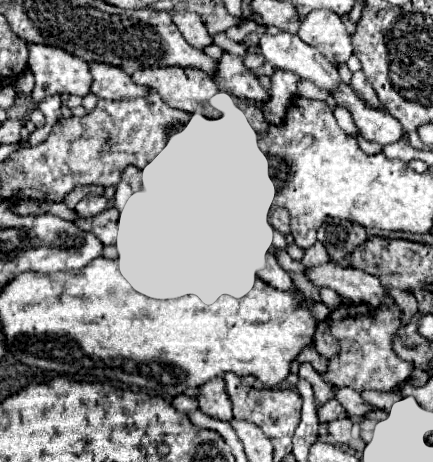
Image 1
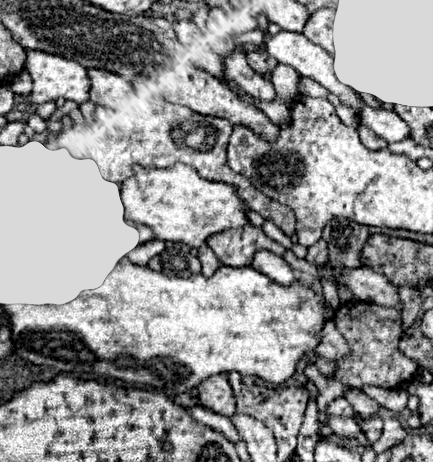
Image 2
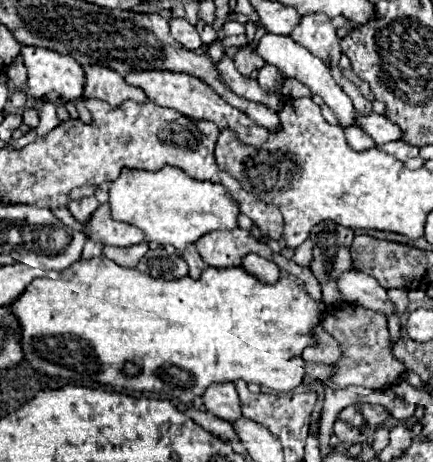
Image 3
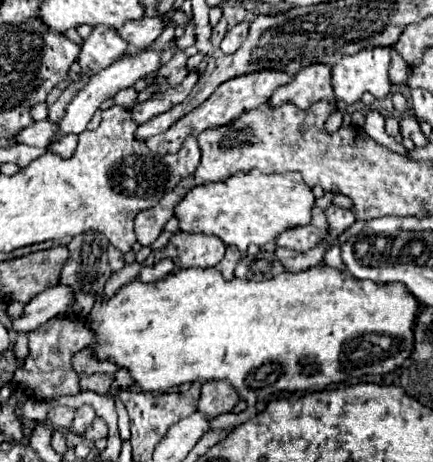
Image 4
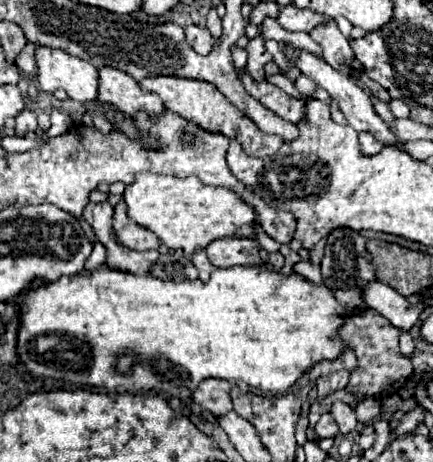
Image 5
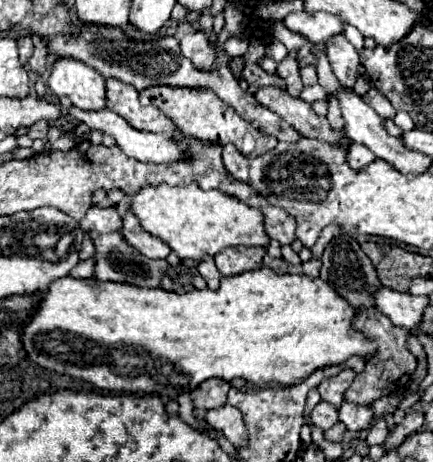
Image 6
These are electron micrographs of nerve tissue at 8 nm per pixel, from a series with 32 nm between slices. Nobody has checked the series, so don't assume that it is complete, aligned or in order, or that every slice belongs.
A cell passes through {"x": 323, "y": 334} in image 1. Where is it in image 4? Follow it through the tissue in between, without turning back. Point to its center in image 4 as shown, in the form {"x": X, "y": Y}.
{"x": 84, "y": 363}

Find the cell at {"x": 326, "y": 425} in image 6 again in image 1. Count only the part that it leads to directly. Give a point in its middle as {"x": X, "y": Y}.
{"x": 344, "y": 432}

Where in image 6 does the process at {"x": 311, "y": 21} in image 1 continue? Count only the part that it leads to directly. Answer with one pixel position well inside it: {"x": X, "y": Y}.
{"x": 345, "y": 59}

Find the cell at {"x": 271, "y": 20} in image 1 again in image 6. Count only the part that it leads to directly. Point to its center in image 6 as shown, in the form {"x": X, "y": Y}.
{"x": 317, "y": 27}

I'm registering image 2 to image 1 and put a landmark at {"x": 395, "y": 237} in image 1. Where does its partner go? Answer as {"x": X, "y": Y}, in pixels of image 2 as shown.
{"x": 399, "y": 234}

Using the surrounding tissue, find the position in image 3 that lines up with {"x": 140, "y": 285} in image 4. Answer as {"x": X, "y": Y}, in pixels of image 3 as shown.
{"x": 280, "y": 281}

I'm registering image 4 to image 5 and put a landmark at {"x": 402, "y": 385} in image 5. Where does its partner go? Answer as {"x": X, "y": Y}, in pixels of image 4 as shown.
{"x": 23, "y": 393}

